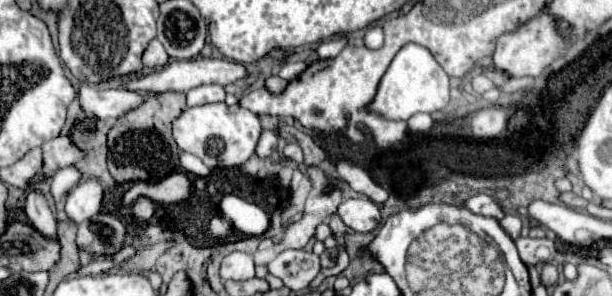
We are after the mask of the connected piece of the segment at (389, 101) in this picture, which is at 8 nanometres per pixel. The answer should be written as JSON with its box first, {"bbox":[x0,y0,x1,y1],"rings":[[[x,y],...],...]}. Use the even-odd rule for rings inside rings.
{"bbox":[368,44,450,120],"rings":[[[406,44],[394,56],[386,74],[382,76],[374,100],[368,104],[368,112],[386,120],[410,120],[418,112],[438,112],[450,102],[450,78],[442,66],[432,58],[424,46]]]}

